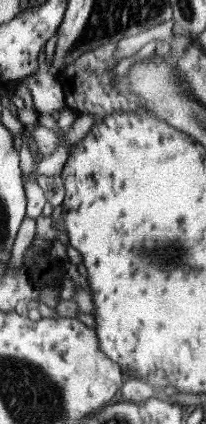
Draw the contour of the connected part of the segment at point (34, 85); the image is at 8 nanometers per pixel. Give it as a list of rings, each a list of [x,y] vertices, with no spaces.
[[[39,71],[27,76],[27,87],[36,112],[44,113],[47,122],[50,122],[53,111],[66,107],[62,83],[51,72]]]

